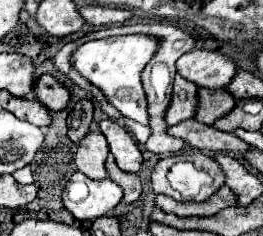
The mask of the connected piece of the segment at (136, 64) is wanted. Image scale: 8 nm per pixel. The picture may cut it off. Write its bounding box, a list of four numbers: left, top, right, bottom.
[72,34,158,124]

